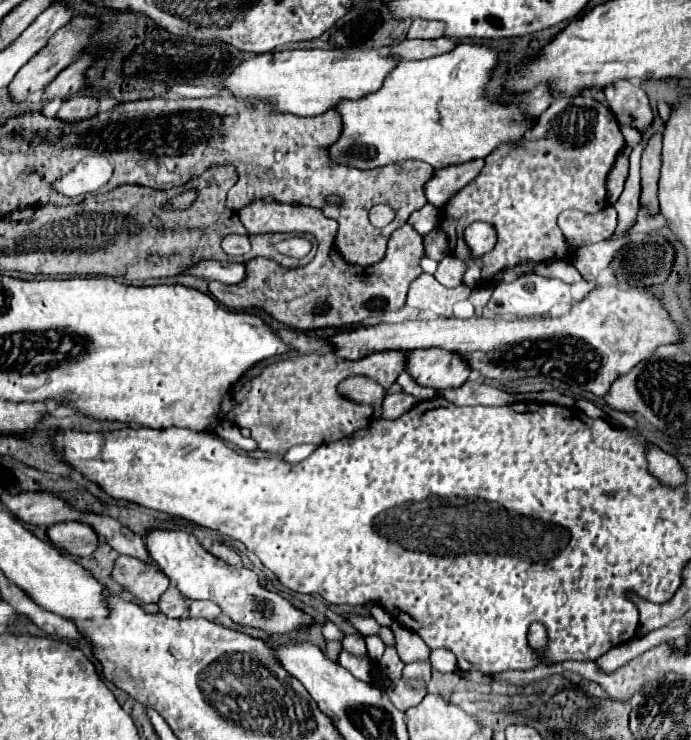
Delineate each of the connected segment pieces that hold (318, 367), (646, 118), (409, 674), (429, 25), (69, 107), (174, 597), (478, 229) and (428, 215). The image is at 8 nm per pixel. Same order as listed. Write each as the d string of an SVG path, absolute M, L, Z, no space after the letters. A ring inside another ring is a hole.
M401 351L371 353L359 361L339 359L333 353L327 355L285 355L267 365L257 377L233 387L231 395L223 397L223 413L235 415L235 425L247 427L251 437L259 443L259 449L285 455L291 447L301 443L323 445L339 441L357 429L363 429L373 415L371 403L357 403L341 395L337 385L349 375L363 375L377 379L387 391L399 373L405 371L405 355Z
M617 83L605 89L609 109L621 125L629 125L641 133L647 133L653 125L653 109L647 93L635 83Z
M413 661L403 667L403 675L391 683L387 695L397 709L405 711L411 705L417 705L427 695L429 681L431 681L429 661Z
M415 19L407 33L409 39L437 39L441 35L443 35L443 23L441 21L425 21L425 19Z
M77 95L77 97L71 97L69 101L61 103L57 117L63 121L81 121L81 119L93 117L97 113L97 109L99 109L99 97Z
M169 587L161 599L159 599L159 611L165 613L167 617L183 617L187 613L187 607L185 607L185 601L181 597L181 593L175 589L175 587Z
M473 223L465 229L465 241L469 241L475 255L483 255L495 247L497 235L489 223Z
M427 203L425 207L421 207L419 211L413 211L411 217L409 217L409 225L411 225L421 237L429 235L429 233L437 227L437 223L439 223L439 209L433 207L433 205L429 205L429 203Z

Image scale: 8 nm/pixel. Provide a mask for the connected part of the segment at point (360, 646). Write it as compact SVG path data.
M347 635L343 639L343 649L349 649L349 653L353 653L355 657L367 657L363 635Z

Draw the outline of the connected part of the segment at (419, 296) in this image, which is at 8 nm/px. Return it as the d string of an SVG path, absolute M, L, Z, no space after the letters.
M419 275L407 293L407 305L415 309L427 309L441 317L451 317L451 309L457 301L467 299L471 289L467 285L459 285L455 289L443 287L433 275Z

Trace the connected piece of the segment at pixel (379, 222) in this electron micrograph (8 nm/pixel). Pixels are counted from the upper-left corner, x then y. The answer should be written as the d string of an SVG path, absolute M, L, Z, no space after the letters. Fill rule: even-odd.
M378 204L369 211L369 219L373 226L383 228L387 226L395 217L393 209L384 204Z

